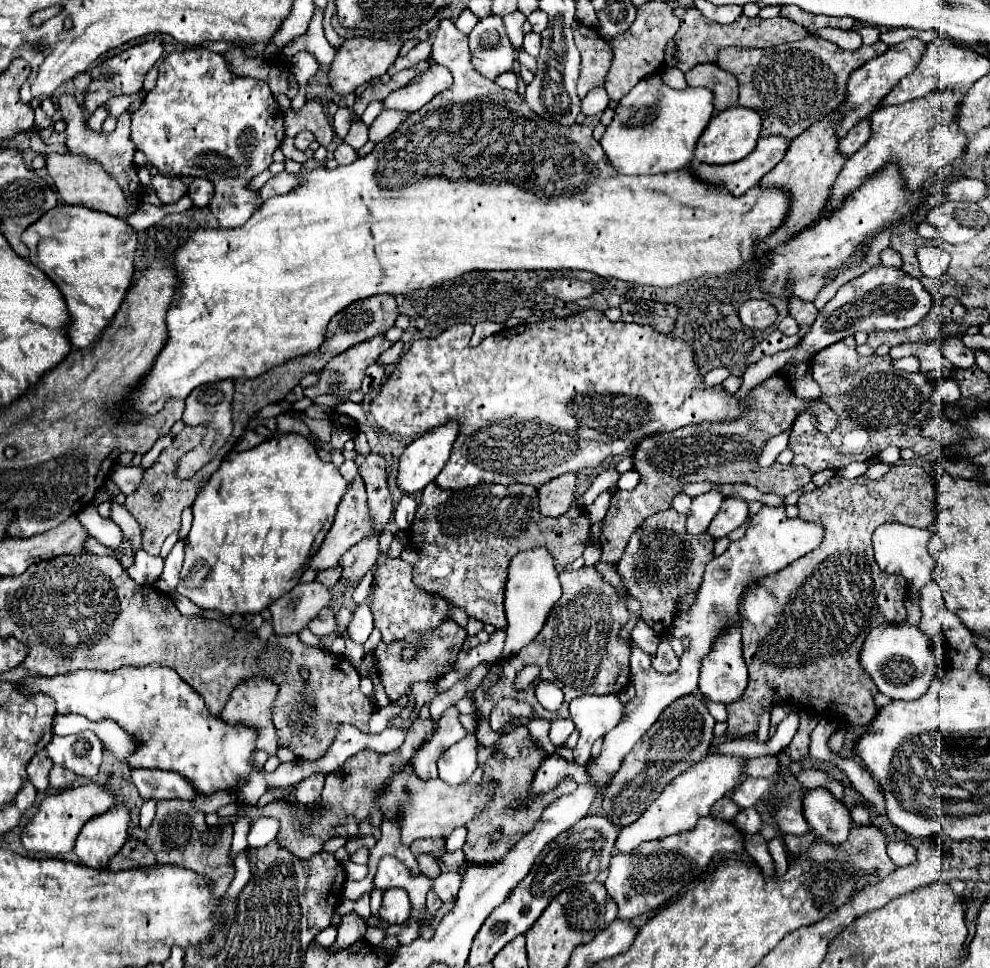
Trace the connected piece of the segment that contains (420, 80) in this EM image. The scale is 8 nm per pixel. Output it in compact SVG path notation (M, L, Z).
M431 63L431 67L419 73L409 85L393 91L387 99L383 99L385 109L401 109L415 113L423 105L427 105L437 93L449 89L453 85L451 71L439 63Z

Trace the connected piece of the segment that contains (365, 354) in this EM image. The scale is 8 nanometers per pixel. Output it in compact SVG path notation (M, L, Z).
M377 335L371 341L353 345L345 353L333 357L319 373L319 383L305 389L305 397L313 399L317 395L327 395L327 393L345 397L349 391L359 389L365 369L377 363L379 355L387 351L391 345L393 343L387 341L383 335Z

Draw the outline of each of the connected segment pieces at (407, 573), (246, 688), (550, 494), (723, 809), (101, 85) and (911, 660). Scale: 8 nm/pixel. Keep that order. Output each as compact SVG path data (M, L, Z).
M389 557L385 561L385 565L381 565L375 571L375 579L379 581L379 587L375 591L371 611L375 617L375 627L381 631L385 643L403 639L411 631L428 633L435 629L448 614L448 605L446 605L445 599L415 587L415 583L411 581L411 571L413 571L413 565L409 565L407 561L389 559Z
M251 677L231 693L221 717L229 725L247 725L257 729L255 749L263 749L269 757L277 753L277 735L271 721L271 705L277 685L265 677Z
M577 473L559 475L539 489L539 507L543 515L559 517L569 511L577 495Z
M723 797L719 803L715 803L715 807L711 809L711 815L713 817L723 817L725 821L733 821L737 817L741 809L735 805L735 801L731 801L731 797Z
M153 39L153 41L145 41L141 45L135 45L135 47L127 49L127 51L123 51L123 53L119 53L119 59L115 57L115 59L111 59L111 61L105 63L107 69L103 65L99 65L97 69L91 69L93 71L91 73L93 81L91 81L91 85L89 85L87 93L85 93L85 101L83 101L87 113L91 115L97 107L101 107L105 101L109 101L115 95L133 95L133 93L139 93L141 87L143 87L143 79L145 79L147 71L155 65L155 61L161 57L161 53L163 53L161 41Z
M885 623L875 627L867 635L861 649L861 667L871 675L877 689L891 699L903 701L919 699L929 689L942 662L942 648L930 647L927 637L919 631L919 627L907 623Z

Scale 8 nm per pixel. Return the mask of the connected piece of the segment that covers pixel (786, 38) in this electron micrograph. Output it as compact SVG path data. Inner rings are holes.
M677 7L675 15L681 19L681 27L679 27L677 35L675 35L675 53L673 53L673 57L677 59L677 63L673 63L673 65L679 67L681 71L689 71L689 69L693 69L695 65L701 65L701 63L715 63L717 53L723 47L731 47L731 45L739 45L739 47L773 47L777 46L777 43L789 43L813 36L800 25L789 19L783 19L783 17L761 19L761 17L745 17L745 15L741 15L733 23L721 25L721 23L711 21L705 15L701 15L701 11L695 9L695 7L689 7L689 9Z

